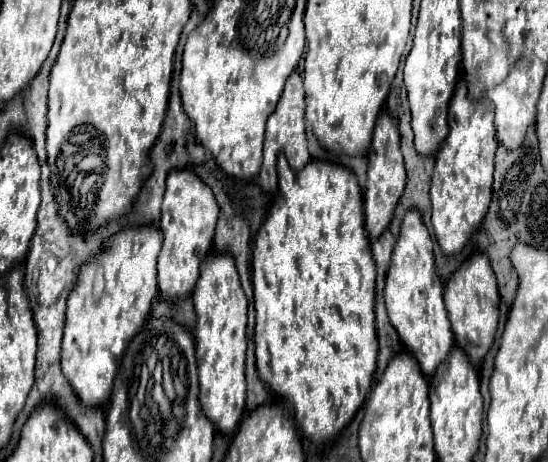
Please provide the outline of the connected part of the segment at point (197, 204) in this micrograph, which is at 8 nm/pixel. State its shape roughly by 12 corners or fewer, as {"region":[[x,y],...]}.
{"region":[[171,169],[157,285],[191,295],[219,205],[189,169]]}

